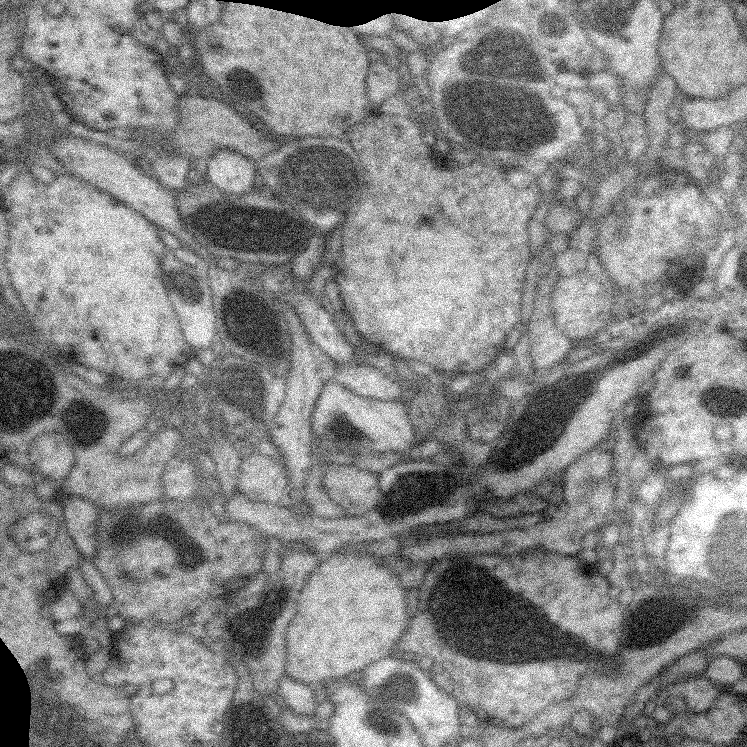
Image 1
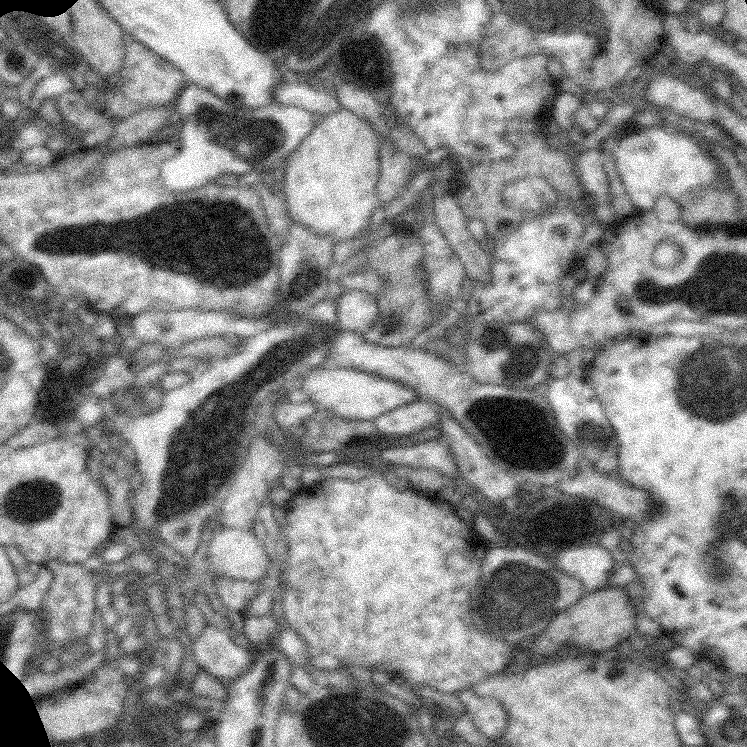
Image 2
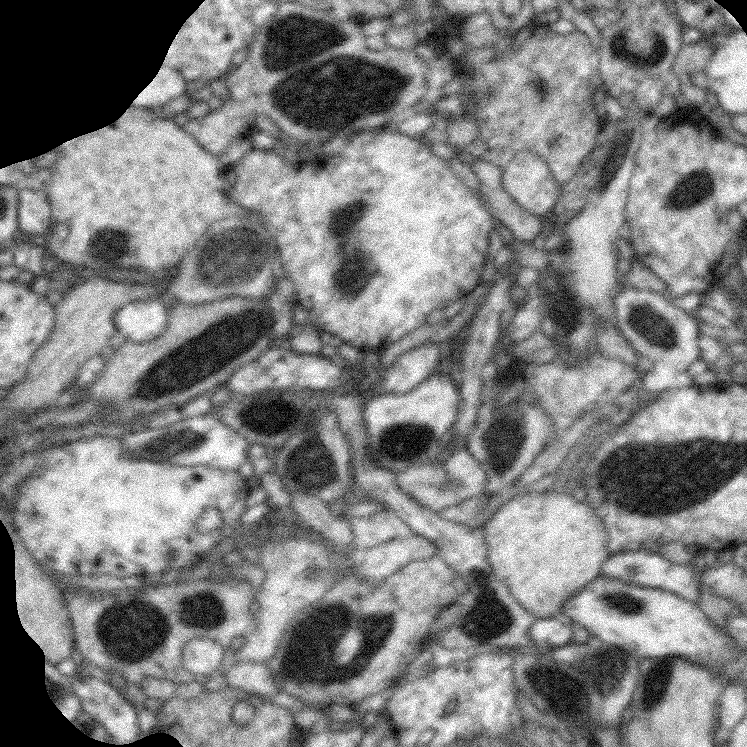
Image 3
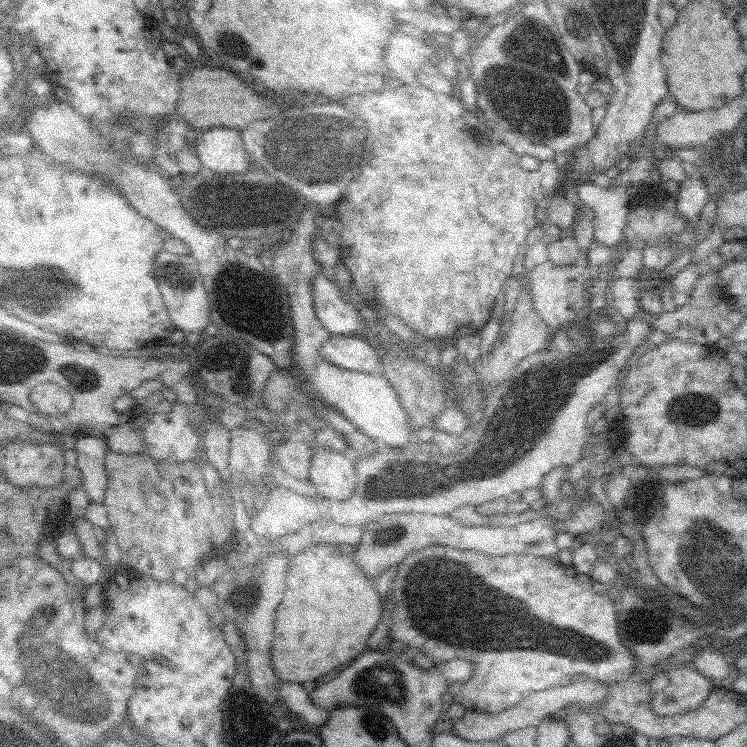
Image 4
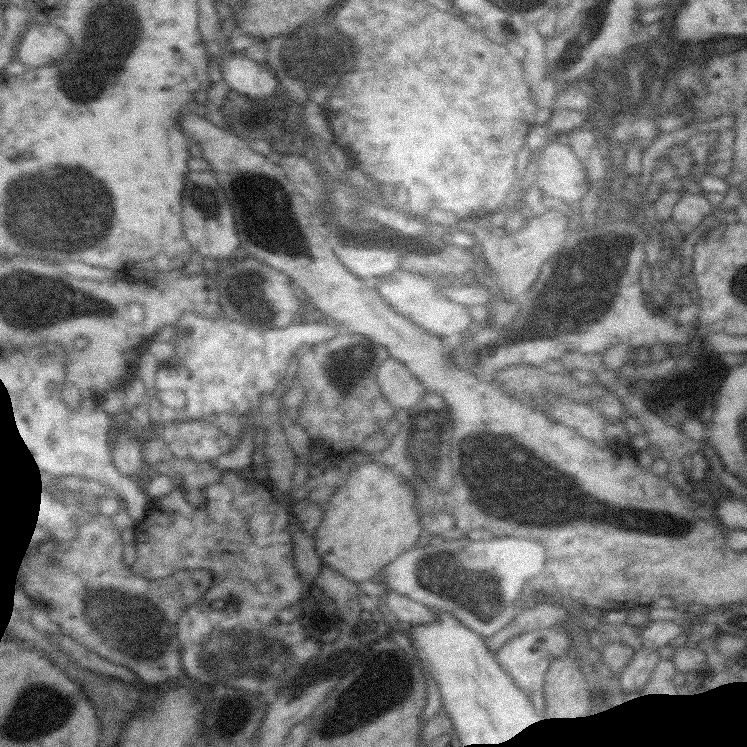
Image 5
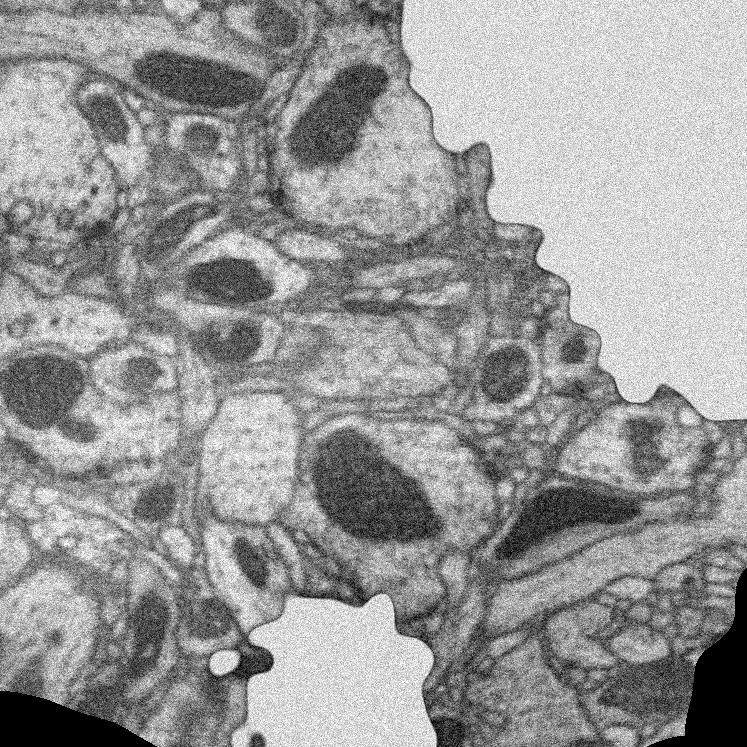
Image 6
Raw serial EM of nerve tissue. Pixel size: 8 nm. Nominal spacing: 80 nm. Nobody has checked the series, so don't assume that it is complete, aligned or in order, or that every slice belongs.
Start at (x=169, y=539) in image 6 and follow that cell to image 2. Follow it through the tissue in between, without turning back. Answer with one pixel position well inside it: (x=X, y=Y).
(x=304, y=97)

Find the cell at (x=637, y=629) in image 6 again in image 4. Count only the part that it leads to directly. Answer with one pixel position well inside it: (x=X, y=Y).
(x=530, y=621)

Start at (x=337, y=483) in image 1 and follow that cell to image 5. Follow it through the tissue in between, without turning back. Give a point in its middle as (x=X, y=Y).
(x=395, y=381)

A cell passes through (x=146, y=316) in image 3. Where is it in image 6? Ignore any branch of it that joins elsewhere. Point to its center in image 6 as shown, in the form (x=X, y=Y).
(x=180, y=4)

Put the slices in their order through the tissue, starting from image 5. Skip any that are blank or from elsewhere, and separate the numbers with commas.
5, 2, 4, 1, 3, 6

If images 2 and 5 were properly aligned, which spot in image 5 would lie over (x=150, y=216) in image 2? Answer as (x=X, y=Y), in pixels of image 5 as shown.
(x=565, y=525)

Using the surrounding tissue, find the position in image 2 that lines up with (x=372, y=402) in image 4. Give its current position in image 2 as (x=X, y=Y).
(x=358, y=395)

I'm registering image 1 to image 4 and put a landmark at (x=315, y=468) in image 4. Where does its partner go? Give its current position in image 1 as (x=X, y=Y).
(x=336, y=490)

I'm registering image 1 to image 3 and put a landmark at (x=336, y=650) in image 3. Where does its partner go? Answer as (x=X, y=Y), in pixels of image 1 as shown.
(x=142, y=551)

